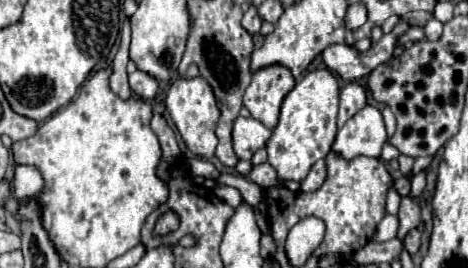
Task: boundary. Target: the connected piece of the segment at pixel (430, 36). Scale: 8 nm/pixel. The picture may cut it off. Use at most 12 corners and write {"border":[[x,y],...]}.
{"border":[[437,18],[425,24],[425,38],[439,40],[443,24]]}

